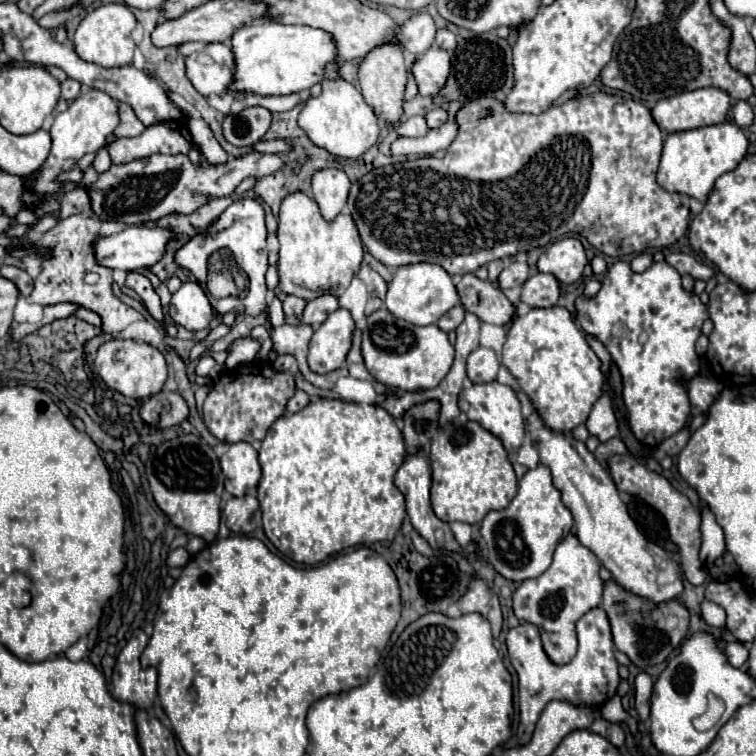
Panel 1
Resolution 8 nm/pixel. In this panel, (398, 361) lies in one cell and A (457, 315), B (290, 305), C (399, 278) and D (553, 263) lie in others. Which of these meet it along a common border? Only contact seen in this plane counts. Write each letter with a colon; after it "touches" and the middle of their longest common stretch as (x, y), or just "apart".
A: touches (441, 329)
B: apart
C: touches (406, 320)
D: apart

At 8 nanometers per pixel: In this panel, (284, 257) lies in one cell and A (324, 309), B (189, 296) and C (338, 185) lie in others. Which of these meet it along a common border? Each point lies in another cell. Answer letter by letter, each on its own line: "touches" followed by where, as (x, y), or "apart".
A: touches (322, 294)
B: apart
C: touches (319, 209)

